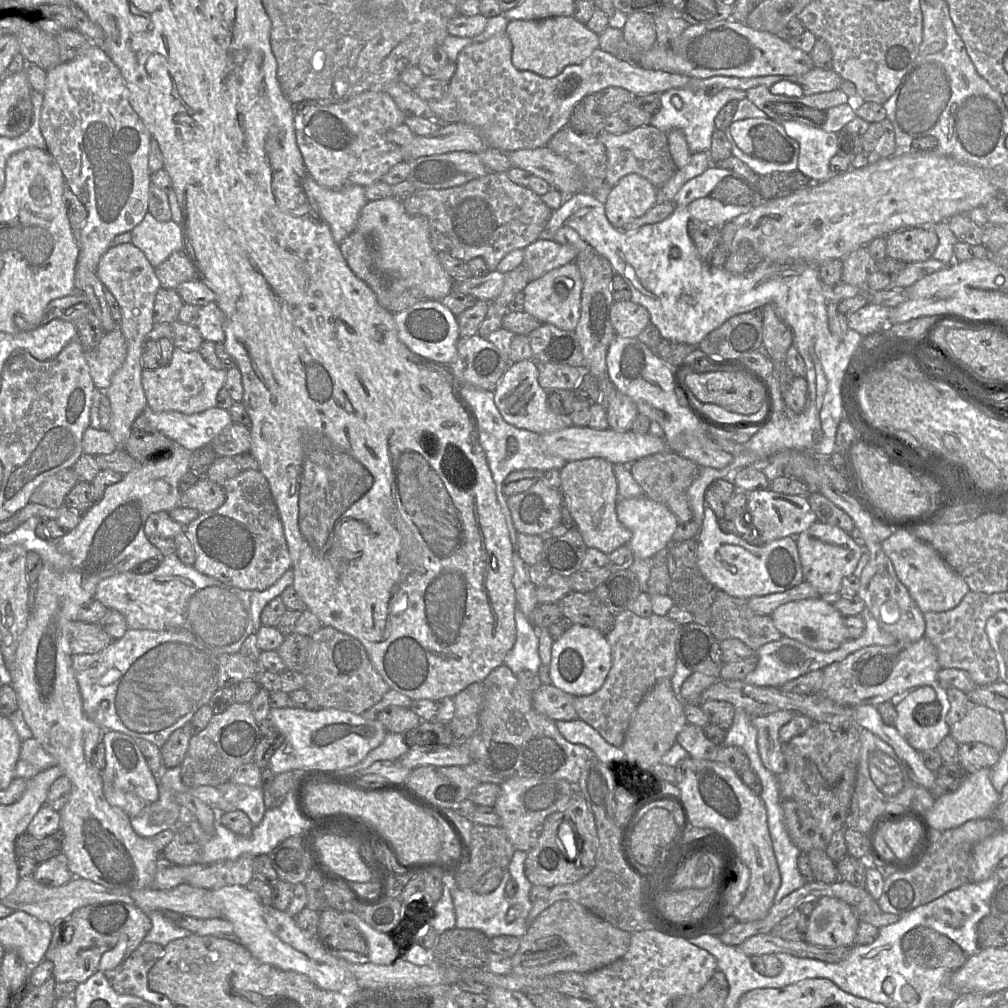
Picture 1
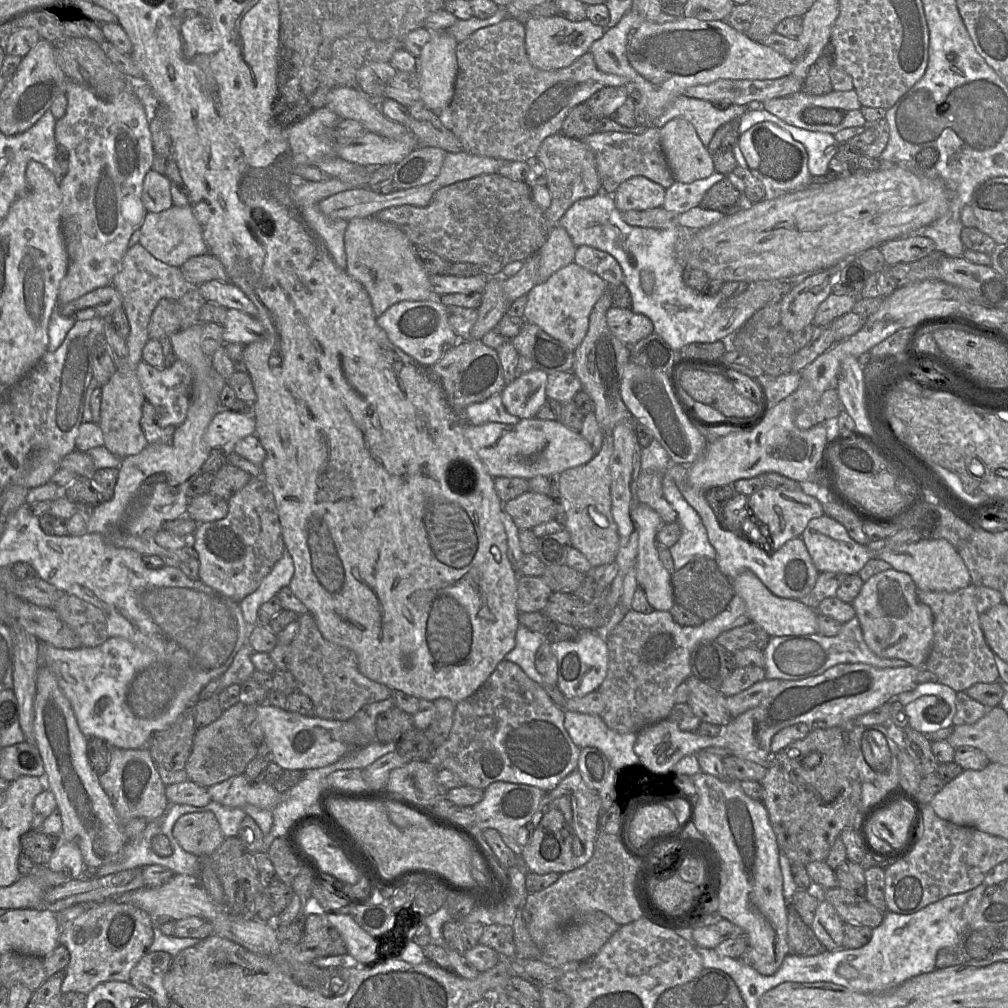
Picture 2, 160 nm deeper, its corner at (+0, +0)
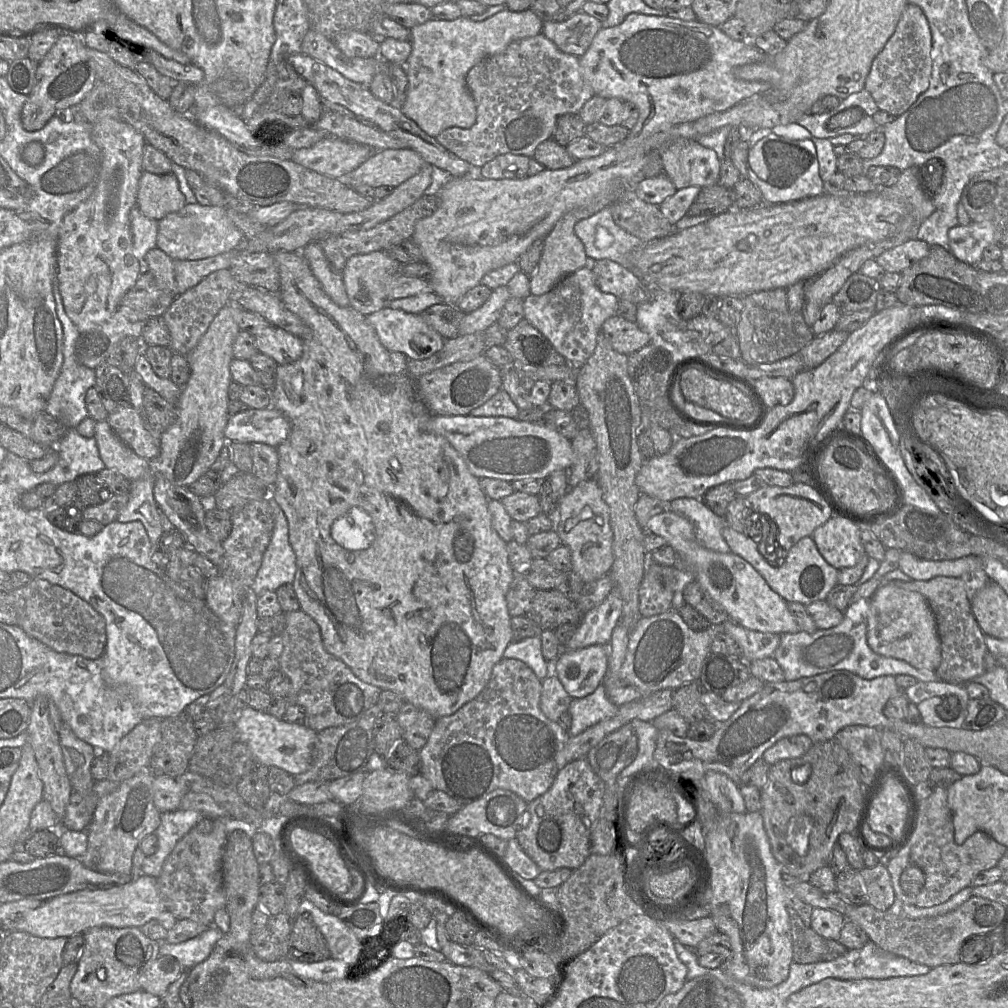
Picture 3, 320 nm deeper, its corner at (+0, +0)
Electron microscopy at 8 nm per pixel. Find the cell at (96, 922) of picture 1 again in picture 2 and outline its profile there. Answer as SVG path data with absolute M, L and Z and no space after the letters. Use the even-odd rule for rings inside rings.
M106 900L89 906L77 918L61 924L59 943L70 953L61 985L62 993L78 991L88 994L104 982L129 982L131 970L150 952L153 938L152 917L135 905Z

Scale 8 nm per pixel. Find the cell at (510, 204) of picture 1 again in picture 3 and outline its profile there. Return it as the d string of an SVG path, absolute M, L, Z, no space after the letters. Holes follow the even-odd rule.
M424 194L403 211L369 230L345 232L327 236L321 240L323 252L332 268L342 273L346 262L354 255L369 254L374 251L386 251L390 247L400 244L403 241L411 240L417 222L432 215L438 209L439 205L440 199L438 198L438 194Z

